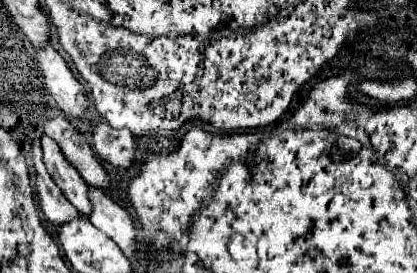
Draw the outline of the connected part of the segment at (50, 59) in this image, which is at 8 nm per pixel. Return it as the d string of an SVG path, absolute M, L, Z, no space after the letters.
M47 45L45 49L35 49L37 63L43 73L45 89L51 93L57 107L71 119L81 119L89 107L89 97L81 83L63 61L63 57Z

